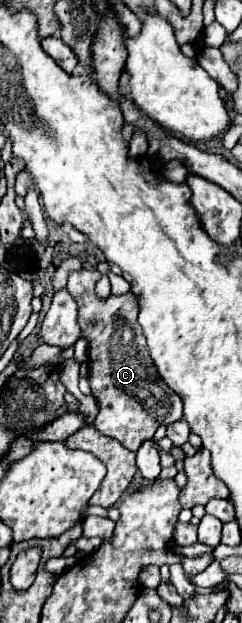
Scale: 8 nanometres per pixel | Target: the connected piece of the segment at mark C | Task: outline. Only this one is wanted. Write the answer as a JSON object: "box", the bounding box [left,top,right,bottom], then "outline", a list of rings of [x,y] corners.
{"box":[67,269,183,451],"outline":[[[79,269],[69,273],[67,283],[69,293],[79,305],[81,333],[89,341],[89,381],[93,397],[99,403],[94,426],[103,435],[121,441],[123,447],[137,451],[139,443],[151,439],[159,425],[167,427],[183,417],[183,403],[173,391],[169,391],[149,359],[145,337],[141,327],[137,327],[137,297],[125,293],[99,299],[95,295],[97,279],[99,271]]]}

